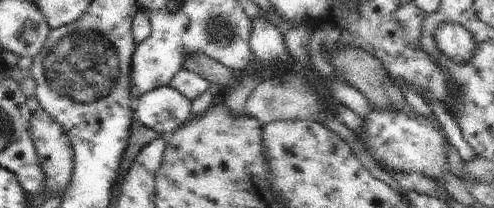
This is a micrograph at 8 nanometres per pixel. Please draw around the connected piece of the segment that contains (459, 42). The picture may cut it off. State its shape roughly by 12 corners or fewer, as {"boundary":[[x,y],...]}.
{"boundary":[[442,22],[434,32],[438,48],[456,64],[476,54],[472,34]]}

